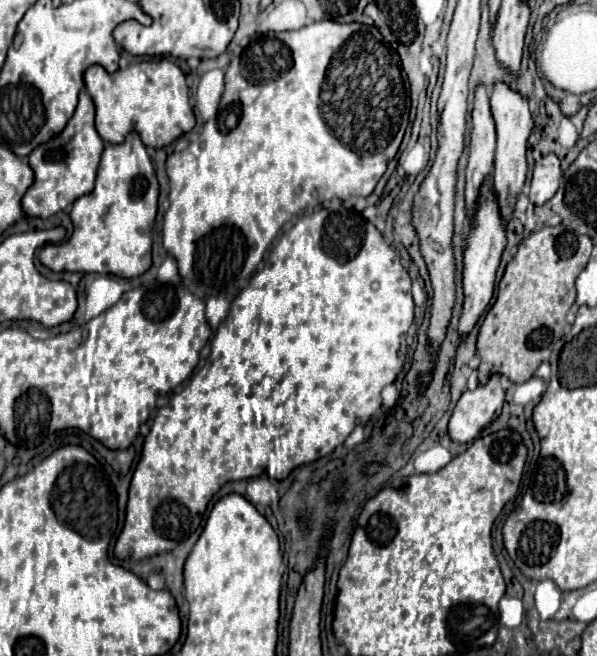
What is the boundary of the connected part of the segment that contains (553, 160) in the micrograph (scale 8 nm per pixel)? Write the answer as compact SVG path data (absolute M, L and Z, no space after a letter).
M546 154L534 166L534 176L530 184L530 202L540 206L546 204L558 190L563 172L556 154Z

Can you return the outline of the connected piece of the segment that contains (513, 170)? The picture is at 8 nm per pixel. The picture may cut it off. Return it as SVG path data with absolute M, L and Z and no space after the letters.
M496 84L492 92L492 116L496 122L496 170L494 170L494 194L498 198L500 216L504 222L510 220L516 206L516 196L526 182L526 140L534 126L528 100L510 90L506 84Z

